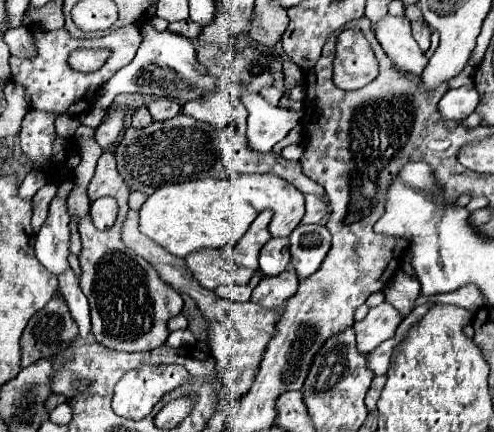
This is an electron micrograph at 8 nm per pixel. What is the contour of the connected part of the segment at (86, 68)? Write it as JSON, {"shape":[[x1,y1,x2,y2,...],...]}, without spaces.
{"shape":[[77,50,69,56,69,64,81,72,93,72,103,66,107,56,107,50]]}

